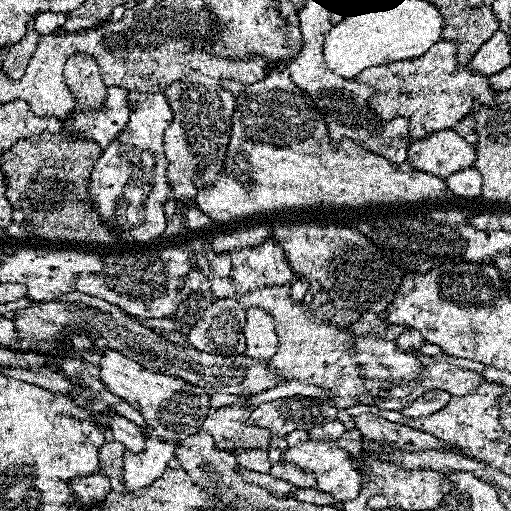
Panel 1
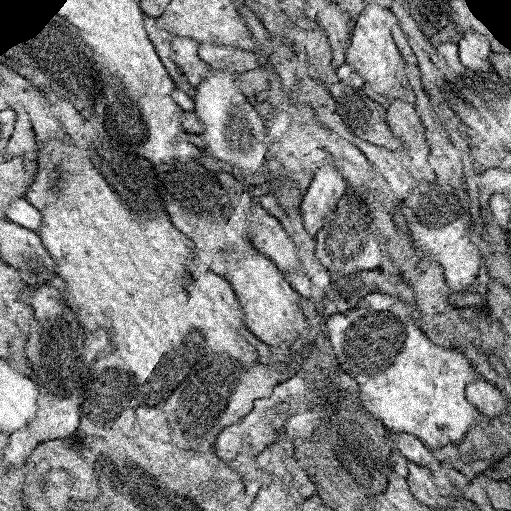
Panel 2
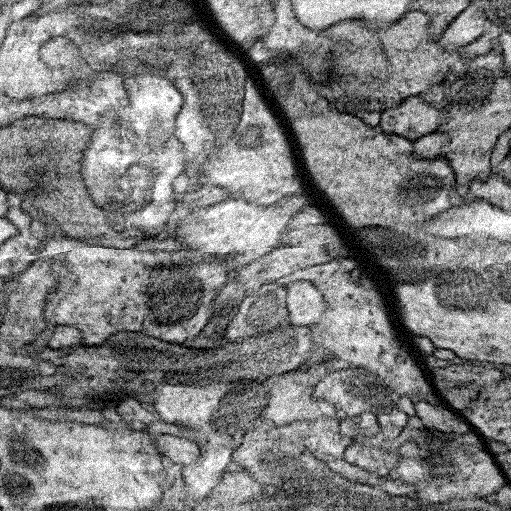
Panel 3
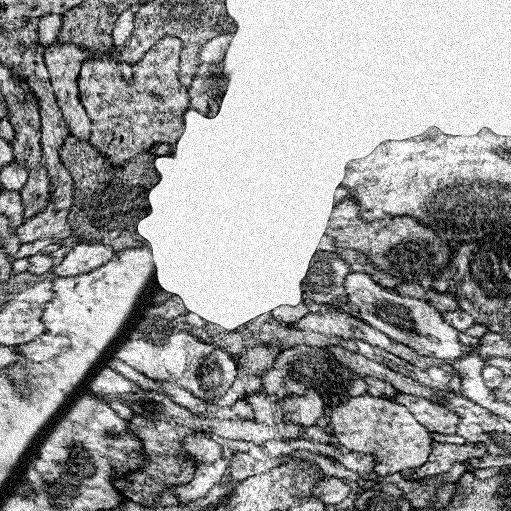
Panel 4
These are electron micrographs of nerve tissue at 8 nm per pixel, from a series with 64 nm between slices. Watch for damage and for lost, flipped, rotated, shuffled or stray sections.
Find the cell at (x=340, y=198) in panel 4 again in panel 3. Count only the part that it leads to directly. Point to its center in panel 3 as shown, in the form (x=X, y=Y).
(x=225, y=236)

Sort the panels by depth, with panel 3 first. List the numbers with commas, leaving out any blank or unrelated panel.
3, 1, 2, 4

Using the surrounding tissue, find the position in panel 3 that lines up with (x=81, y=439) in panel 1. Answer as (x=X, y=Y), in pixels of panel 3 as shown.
(x=142, y=468)

